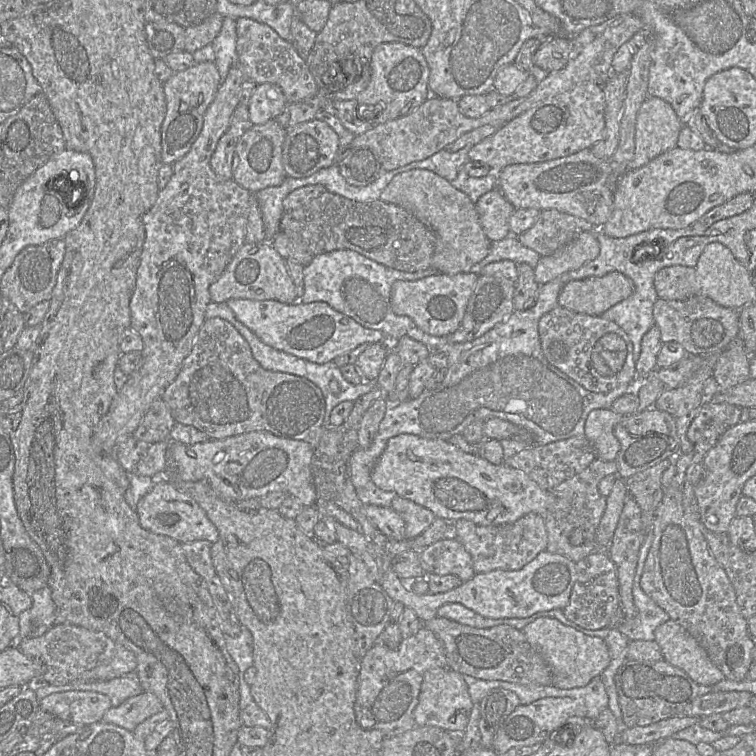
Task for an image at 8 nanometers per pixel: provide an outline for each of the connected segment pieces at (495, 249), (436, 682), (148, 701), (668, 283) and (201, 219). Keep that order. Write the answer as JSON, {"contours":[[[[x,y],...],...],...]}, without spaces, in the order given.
{"contours":[[[[510,234],[500,241],[492,242],[488,255],[472,271],[479,274],[488,264],[502,260],[510,260],[516,264],[526,263],[535,269],[540,258],[537,252],[523,246],[517,236]]],[[[435,668],[423,676],[413,718],[416,726],[439,727],[454,735],[461,735],[466,729],[473,706],[463,675],[451,668]]],[[[142,691],[118,706],[111,706],[102,721],[133,731],[137,725],[162,709],[163,705],[155,694]]],[[[672,265],[660,269],[654,276],[658,298],[685,300],[700,294],[700,286],[694,267]]],[[[238,63],[229,69],[227,77],[221,82],[204,114],[200,134],[188,153],[172,164],[173,174],[170,180],[159,190],[156,202],[142,217],[145,240],[130,301],[130,326],[143,340],[141,362],[117,392],[108,413],[99,421],[93,432],[92,444],[102,453],[113,454],[116,444],[134,433],[152,403],[162,398],[164,390],[175,380],[206,319],[206,307],[211,302],[210,285],[221,276],[235,254],[246,243],[250,196],[254,194],[232,178],[220,178],[210,165],[218,141],[227,131],[233,112],[240,104],[240,90],[244,80],[245,76]]]]}

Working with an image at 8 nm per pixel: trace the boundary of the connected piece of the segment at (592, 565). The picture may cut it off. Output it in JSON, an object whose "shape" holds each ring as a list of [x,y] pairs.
{"shape":[[[596,550],[576,563],[577,579],[568,604],[562,609],[567,619],[588,630],[618,625],[623,619],[618,579],[607,550]]]}

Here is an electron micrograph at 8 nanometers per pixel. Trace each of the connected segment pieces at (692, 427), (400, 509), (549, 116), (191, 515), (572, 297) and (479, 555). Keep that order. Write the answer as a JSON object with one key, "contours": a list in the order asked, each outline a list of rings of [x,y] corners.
{"contours":[[[[706,401],[689,425],[687,437],[693,444],[703,435],[709,424],[721,425],[726,431],[740,423],[742,409],[727,403]]],[[[399,496],[392,500],[390,507],[405,521],[405,539],[420,536],[436,519],[429,509]]],[[[587,82],[537,104],[500,127],[495,134],[470,148],[468,153],[469,161],[484,163],[494,173],[498,173],[510,165],[550,161],[576,154],[585,149],[591,149],[603,138],[605,128],[603,86]]],[[[167,476],[156,479],[154,486],[138,503],[137,514],[143,528],[169,536],[181,544],[198,540],[215,543],[219,538],[217,527],[204,509],[191,496],[178,489]]],[[[614,271],[604,276],[566,283],[559,293],[558,305],[574,312],[600,316],[629,297],[633,291],[632,280]]],[[[531,512],[512,523],[480,526],[467,519],[455,522],[458,540],[470,554],[475,573],[492,570],[519,570],[531,562],[540,552],[546,550],[548,535],[545,518]]]]}

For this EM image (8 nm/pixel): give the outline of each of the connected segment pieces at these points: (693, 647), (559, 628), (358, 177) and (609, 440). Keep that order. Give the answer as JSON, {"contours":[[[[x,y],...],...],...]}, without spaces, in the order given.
{"contours":[[[[669,619],[658,626],[654,635],[663,660],[682,669],[697,684],[714,686],[725,679],[706,651],[674,620]]],[[[539,617],[526,625],[524,632],[529,643],[541,654],[550,666],[554,686],[571,689],[586,686],[599,677],[611,661],[610,652],[605,641],[599,637],[587,636],[556,618]]],[[[354,145],[340,146],[335,164],[345,180],[357,187],[373,183],[379,177],[382,167],[374,149]]],[[[594,409],[586,419],[584,436],[593,446],[598,458],[614,461],[620,451],[620,443],[614,435],[614,427],[627,415],[610,409]]]]}

